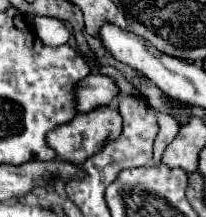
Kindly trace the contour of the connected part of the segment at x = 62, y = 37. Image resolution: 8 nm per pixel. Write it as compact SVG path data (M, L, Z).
M35 17L35 33L45 45L65 45L69 39L67 25L53 17Z

